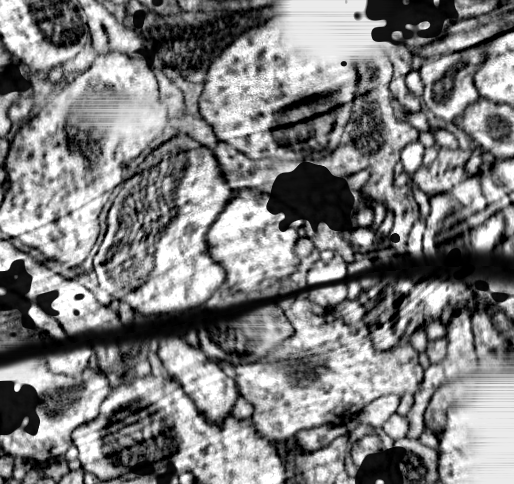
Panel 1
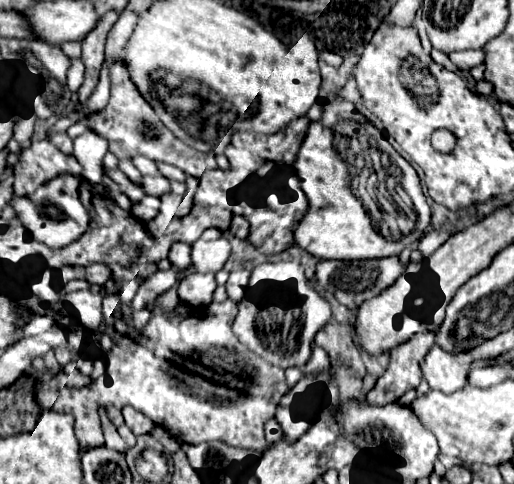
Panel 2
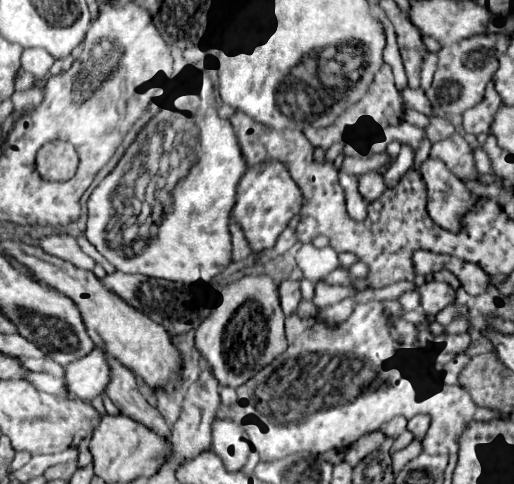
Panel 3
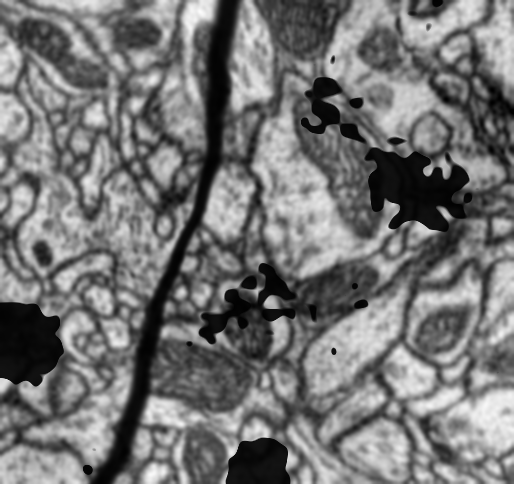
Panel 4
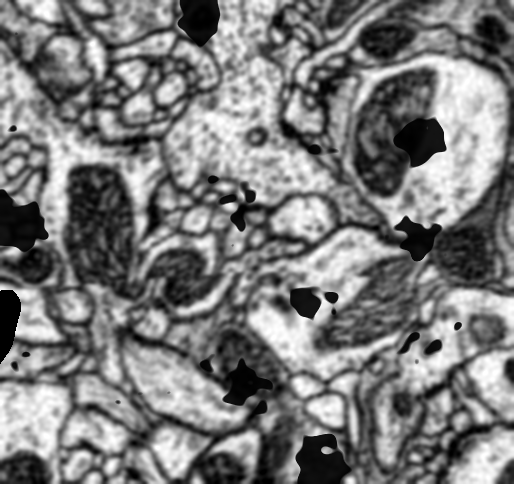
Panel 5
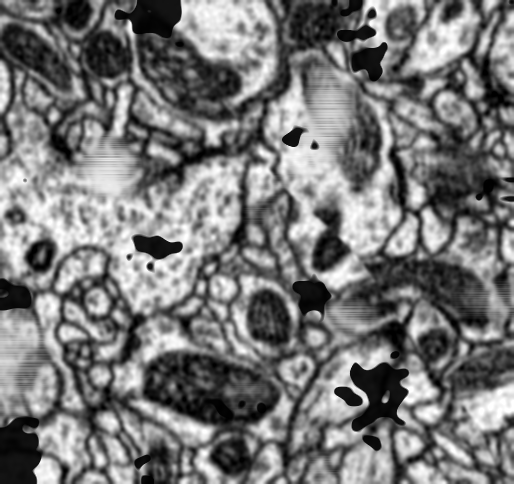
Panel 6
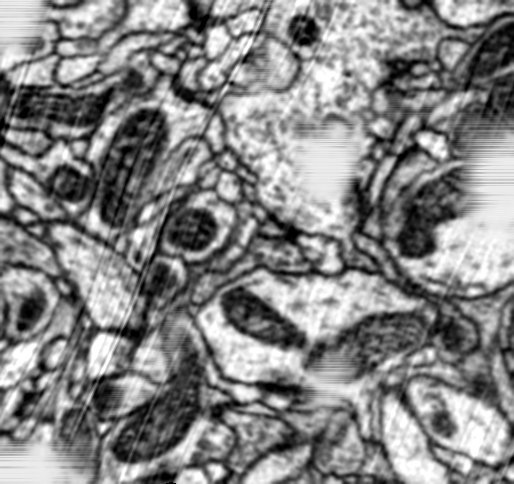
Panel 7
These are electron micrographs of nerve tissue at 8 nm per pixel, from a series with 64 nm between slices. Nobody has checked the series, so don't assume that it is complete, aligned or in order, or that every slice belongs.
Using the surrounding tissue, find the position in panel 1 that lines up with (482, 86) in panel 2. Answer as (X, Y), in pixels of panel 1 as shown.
(25, 115)

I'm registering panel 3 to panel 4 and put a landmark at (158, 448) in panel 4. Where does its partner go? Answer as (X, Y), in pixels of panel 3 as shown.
(343, 466)

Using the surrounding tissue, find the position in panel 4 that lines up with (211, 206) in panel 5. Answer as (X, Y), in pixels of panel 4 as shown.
(187, 273)

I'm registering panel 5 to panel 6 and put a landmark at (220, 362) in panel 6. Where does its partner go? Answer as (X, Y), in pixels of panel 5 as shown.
(128, 236)

